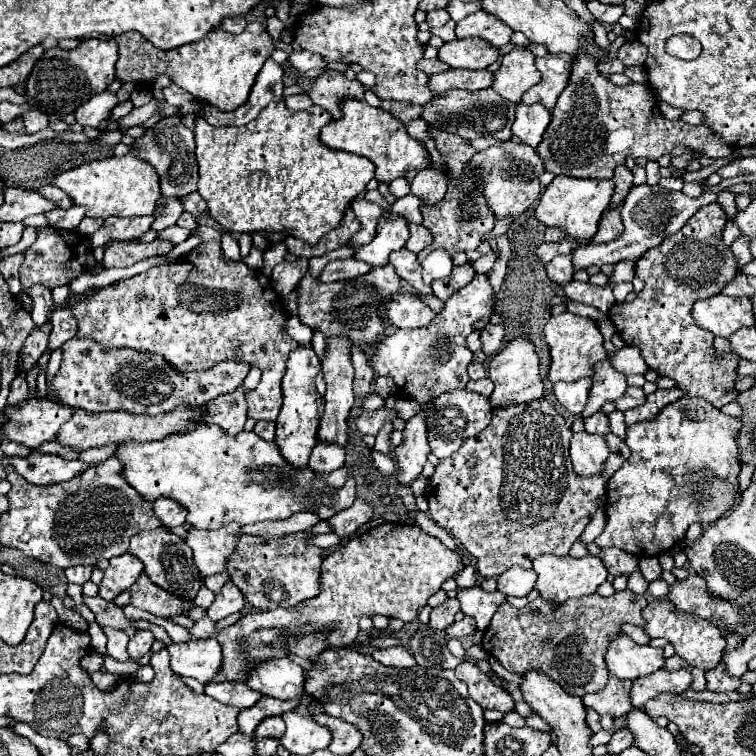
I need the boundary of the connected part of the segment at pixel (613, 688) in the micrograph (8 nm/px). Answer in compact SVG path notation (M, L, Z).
M610 677L608 685L604 687L604 691L586 695L582 699L584 707L594 709L600 717L602 715L612 715L614 719L618 719L618 717L626 715L632 709L630 697L628 697L630 687L632 687L632 681L620 681L620 679Z

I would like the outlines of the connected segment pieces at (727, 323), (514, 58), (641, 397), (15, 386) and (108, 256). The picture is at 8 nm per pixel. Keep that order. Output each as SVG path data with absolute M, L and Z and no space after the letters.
M712 295L696 301L692 313L702 329L720 337L730 337L736 329L754 325L752 301L748 297Z
M524 47L512 49L508 55L502 55L500 67L494 73L492 89L512 103L520 103L524 91L540 81L540 71L534 67L534 53Z
M628 387L624 397L620 397L620 401L614 401L614 405L618 411L628 411L628 409L644 405L644 401L646 401L646 395L640 387Z
M18 373L18 377L12 381L8 403L18 403L20 399L26 399L28 395L30 395L30 389L28 389L28 381L26 381L26 373Z
M154 239L152 243L126 243L114 241L106 247L104 253L104 267L130 267L136 261L152 255L166 255L174 245L162 239Z

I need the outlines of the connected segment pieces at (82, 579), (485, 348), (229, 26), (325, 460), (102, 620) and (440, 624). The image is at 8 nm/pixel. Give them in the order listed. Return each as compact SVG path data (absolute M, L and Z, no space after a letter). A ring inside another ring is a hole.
M78 565L78 567L68 567L66 569L66 577L70 583L76 583L76 585L84 585L86 581L90 581L92 577L92 569L94 567L84 567L84 565Z
M486 325L480 331L480 341L482 341L482 353L490 359L494 357L500 347L502 347L502 339L504 339L504 327L502 325Z
M244 16L226 18L220 23L220 29L222 31L228 31L228 33L241 33L247 25L247 20Z
M318 443L312 449L308 467L312 471L318 471L318 473L332 473L346 463L344 459L346 459L346 455L344 455L342 447L338 447L338 445L320 445Z
M92 597L90 599L90 611L96 615L96 623L100 627L114 627L114 629L122 629L132 625L130 619L124 617L122 609L116 607L112 601L104 601L102 597Z
M456 597L452 599L446 599L442 605L434 607L432 615L430 615L430 627L432 629L438 629L438 631L444 631L448 625L452 625L454 621L454 615L460 611L460 601Z

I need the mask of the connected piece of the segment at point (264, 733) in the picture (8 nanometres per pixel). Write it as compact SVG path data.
M266 717L260 727L256 729L256 735L260 737L274 737L274 739L280 739L284 735L284 721L282 717Z

